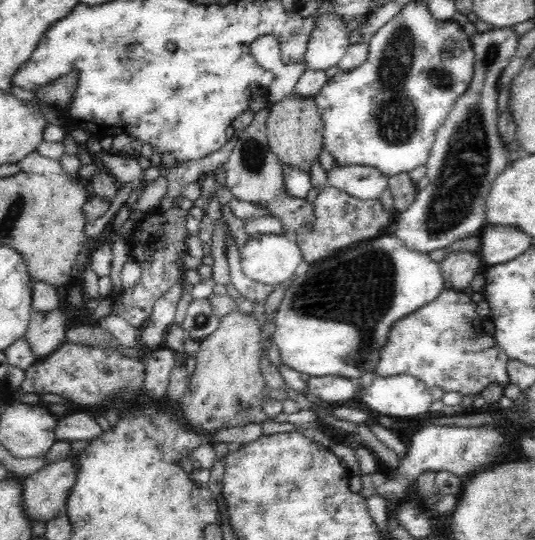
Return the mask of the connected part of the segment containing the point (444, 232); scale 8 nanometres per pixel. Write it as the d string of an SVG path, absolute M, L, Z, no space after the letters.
M509 26L472 37L475 56L473 81L467 91L459 95L447 121L439 126L426 162L425 182L413 203L399 214L394 235L403 247L429 253L459 239L479 236L486 227L483 203L492 182L511 163L509 146L498 132L498 77L515 55L519 39L513 27Z

